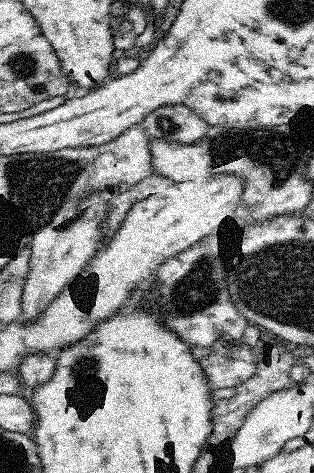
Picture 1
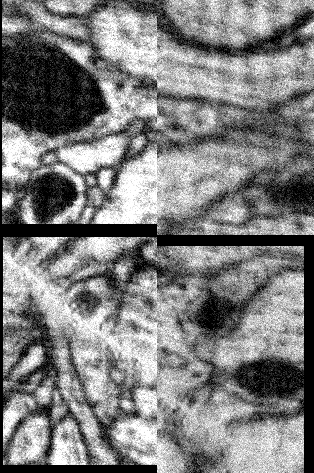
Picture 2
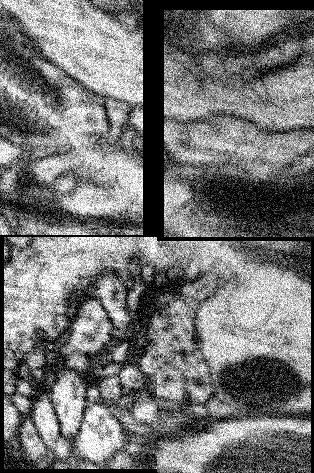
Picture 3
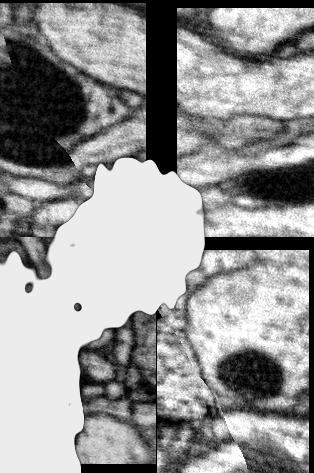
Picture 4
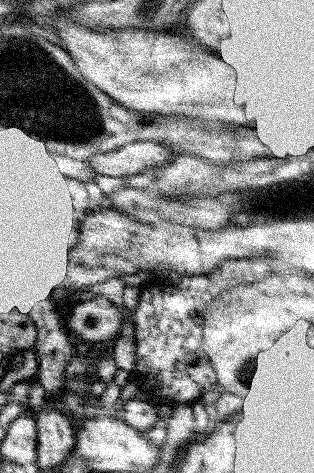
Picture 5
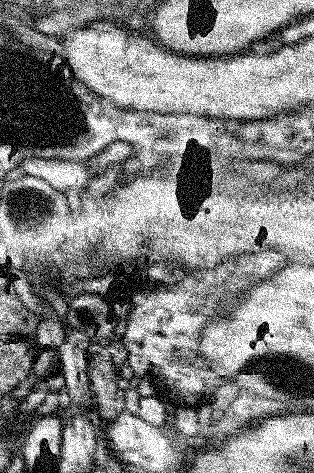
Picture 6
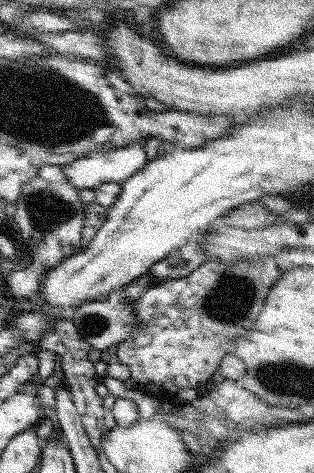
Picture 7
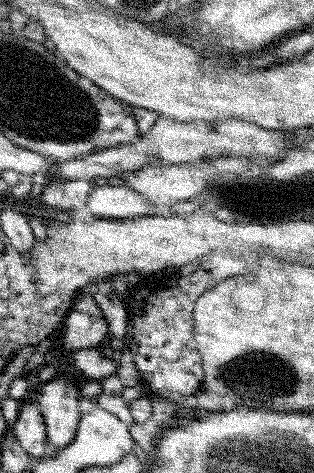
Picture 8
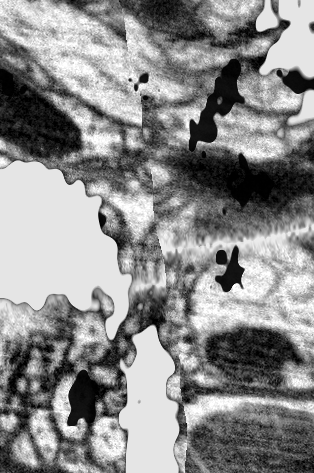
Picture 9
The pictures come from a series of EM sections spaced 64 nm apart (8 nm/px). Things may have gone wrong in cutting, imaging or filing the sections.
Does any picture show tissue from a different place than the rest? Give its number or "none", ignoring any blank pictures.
1

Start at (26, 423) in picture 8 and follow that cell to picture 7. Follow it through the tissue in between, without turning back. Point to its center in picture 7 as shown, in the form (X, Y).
(23, 454)

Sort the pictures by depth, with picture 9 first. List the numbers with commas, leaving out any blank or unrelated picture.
9, 3, 8, 4, 5, 6, 2, 7

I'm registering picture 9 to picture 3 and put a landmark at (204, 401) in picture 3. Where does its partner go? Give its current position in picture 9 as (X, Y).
(193, 372)

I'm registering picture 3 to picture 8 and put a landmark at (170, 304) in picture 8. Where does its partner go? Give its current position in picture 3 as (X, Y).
(173, 312)

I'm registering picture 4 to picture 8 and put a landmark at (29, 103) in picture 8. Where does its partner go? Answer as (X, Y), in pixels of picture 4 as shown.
(26, 127)

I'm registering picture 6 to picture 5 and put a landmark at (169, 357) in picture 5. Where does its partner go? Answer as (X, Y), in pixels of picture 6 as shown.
(158, 354)

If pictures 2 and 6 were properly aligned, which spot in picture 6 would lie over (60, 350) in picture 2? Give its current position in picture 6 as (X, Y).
(71, 357)

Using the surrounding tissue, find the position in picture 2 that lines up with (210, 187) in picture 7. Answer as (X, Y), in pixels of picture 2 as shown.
(204, 177)

